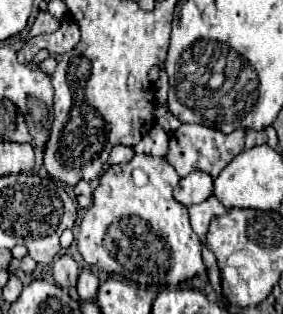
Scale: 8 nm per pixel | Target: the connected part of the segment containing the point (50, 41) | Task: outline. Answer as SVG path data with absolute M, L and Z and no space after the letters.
M67 16L61 20L61 28L57 32L39 34L39 36L31 38L19 50L19 58L21 58L21 62L29 64L33 54L37 54L43 48L47 48L49 52L65 52L65 50L73 50L77 46L77 42L79 42L79 26Z

